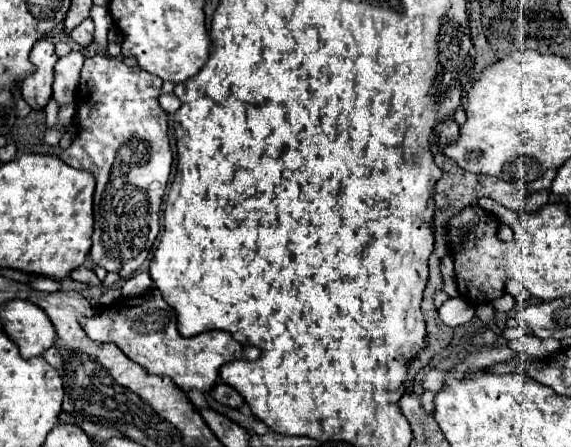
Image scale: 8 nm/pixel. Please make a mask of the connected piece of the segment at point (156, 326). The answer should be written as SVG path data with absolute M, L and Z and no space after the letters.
M151 289L141 297L125 297L95 313L95 317L79 319L85 333L99 343L115 343L131 361L139 363L147 373L169 377L181 391L189 393L191 389L199 389L201 393L209 393L215 387L221 365L233 359L257 361L261 351L253 345L245 345L235 341L227 331L205 331L195 337L183 337L177 329L175 309L165 303L159 289Z

